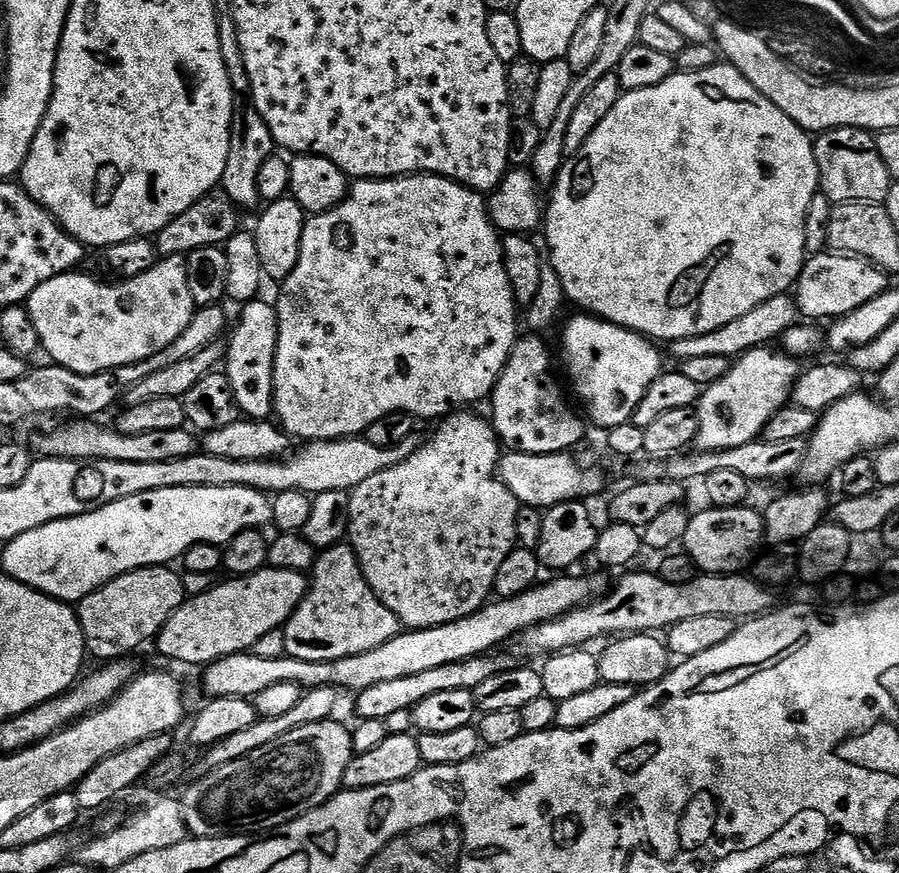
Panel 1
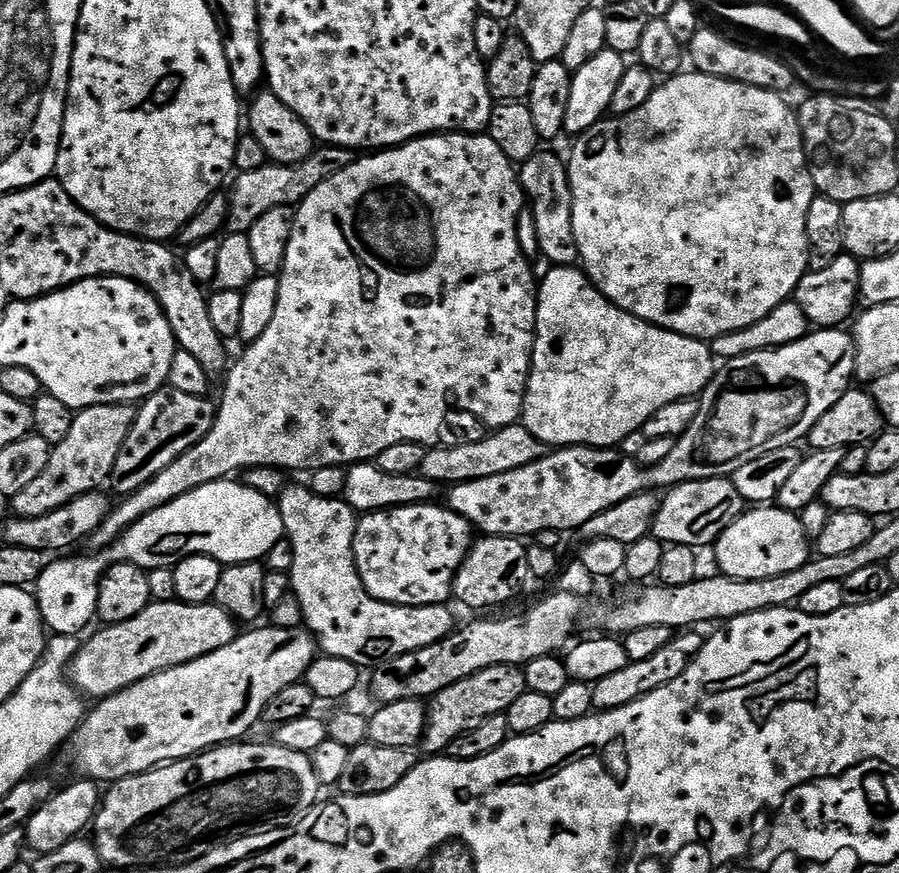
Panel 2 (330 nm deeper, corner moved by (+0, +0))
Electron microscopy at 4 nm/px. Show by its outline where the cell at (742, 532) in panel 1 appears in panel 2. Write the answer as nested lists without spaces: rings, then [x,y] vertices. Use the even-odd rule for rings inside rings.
[[[752,506],[726,530],[714,545],[716,564],[721,573],[735,580],[774,578],[798,570],[810,558],[810,537],[802,530],[802,522],[795,512],[779,506]]]

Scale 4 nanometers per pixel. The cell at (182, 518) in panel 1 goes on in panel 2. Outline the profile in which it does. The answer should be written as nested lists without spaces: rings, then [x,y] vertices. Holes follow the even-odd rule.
[[[232,478],[215,480],[190,494],[182,494],[182,498],[174,498],[174,502],[138,518],[138,522],[130,525],[113,544],[103,549],[102,554],[68,554],[63,558],[53,559],[56,560],[53,564],[52,561],[45,563],[44,573],[36,579],[34,585],[36,604],[40,607],[40,616],[45,625],[55,635],[76,636],[88,623],[93,623],[96,620],[96,591],[100,579],[104,577],[104,571],[114,564],[133,564],[151,570],[173,567],[188,556],[209,556],[222,566],[263,561],[279,540],[285,539],[279,507],[269,497],[258,494],[258,490],[250,490],[243,482],[236,481],[235,484],[234,481]]]

